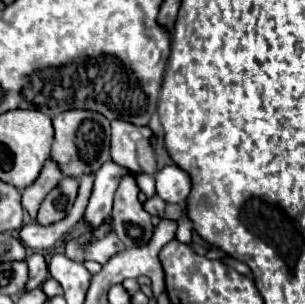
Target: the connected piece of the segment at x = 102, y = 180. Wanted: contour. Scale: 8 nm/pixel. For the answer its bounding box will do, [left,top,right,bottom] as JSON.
[85,160,131,228]

